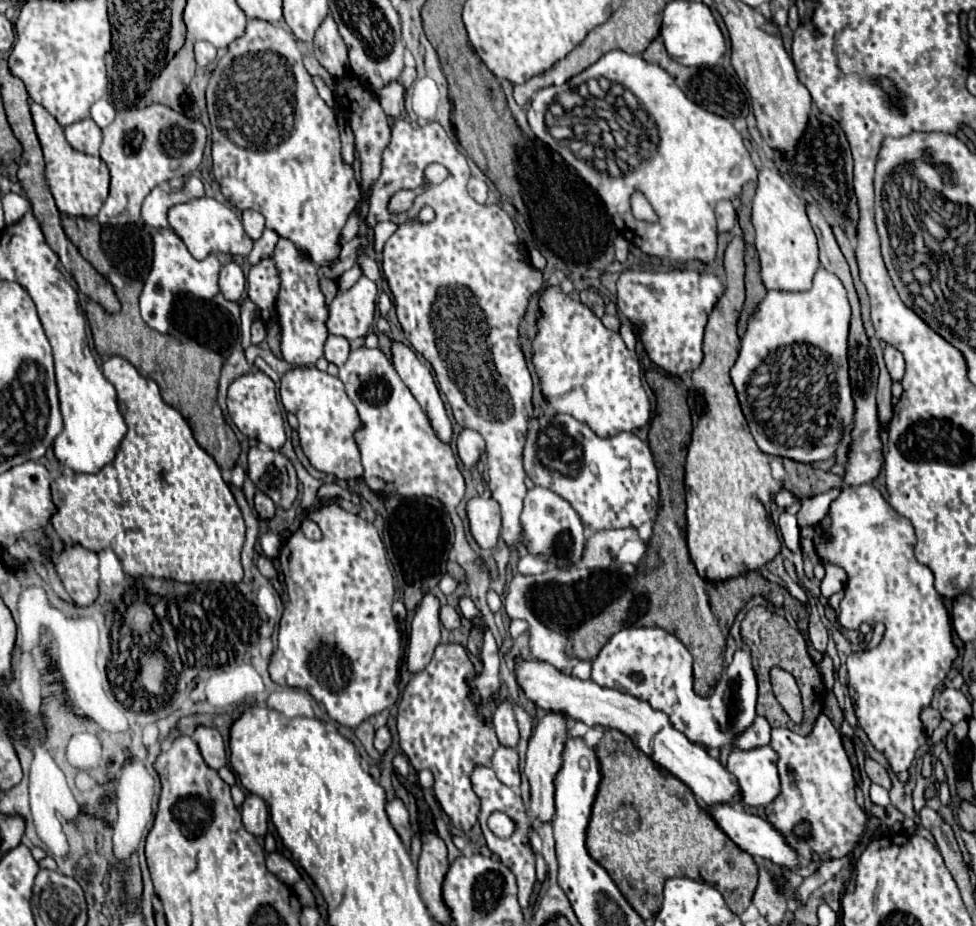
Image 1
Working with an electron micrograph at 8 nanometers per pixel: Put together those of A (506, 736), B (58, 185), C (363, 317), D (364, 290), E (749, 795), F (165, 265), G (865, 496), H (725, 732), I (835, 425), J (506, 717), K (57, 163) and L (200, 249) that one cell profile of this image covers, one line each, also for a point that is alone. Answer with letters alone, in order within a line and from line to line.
A J
B K
C D
E
F
G
H
I
L

